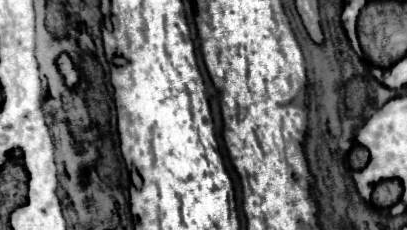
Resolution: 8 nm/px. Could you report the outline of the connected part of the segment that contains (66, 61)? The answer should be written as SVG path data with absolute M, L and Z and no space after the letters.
M60 53L58 59L56 59L56 67L62 75L62 81L68 89L76 89L80 85L80 69L72 63L70 55L68 53Z

